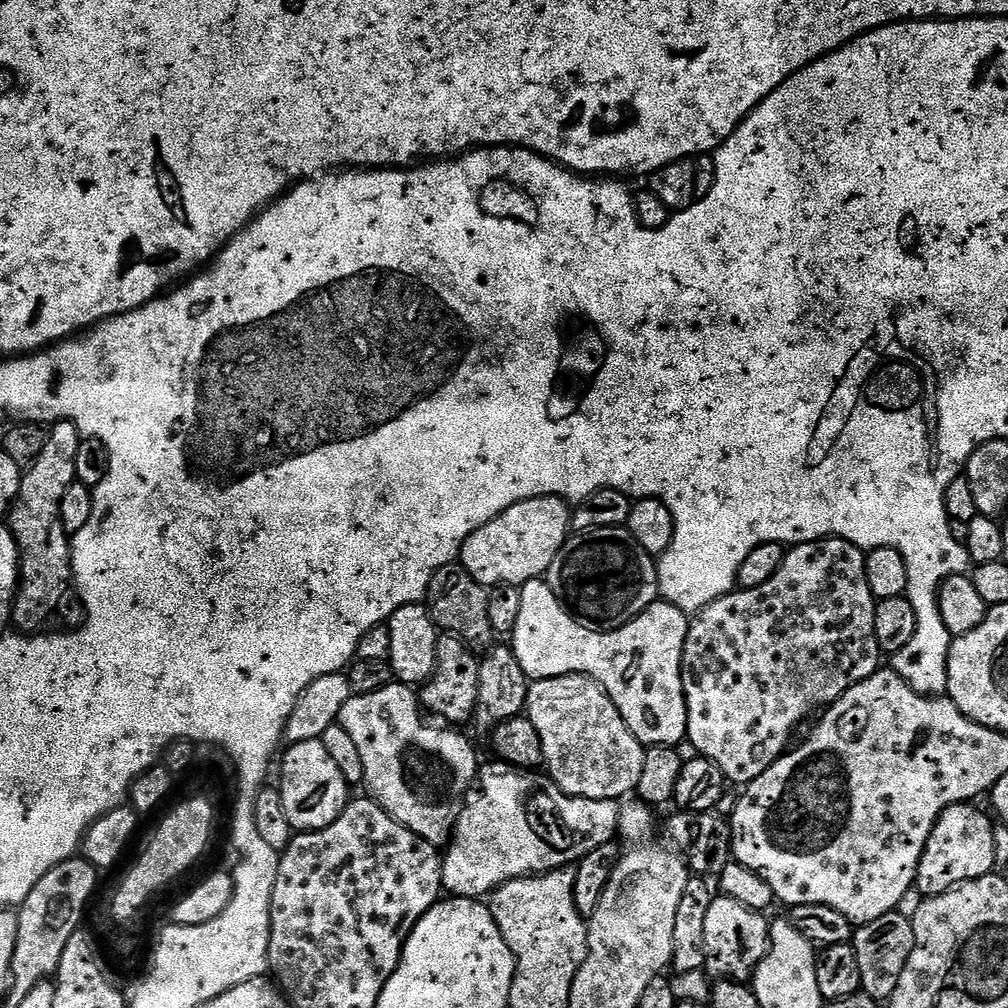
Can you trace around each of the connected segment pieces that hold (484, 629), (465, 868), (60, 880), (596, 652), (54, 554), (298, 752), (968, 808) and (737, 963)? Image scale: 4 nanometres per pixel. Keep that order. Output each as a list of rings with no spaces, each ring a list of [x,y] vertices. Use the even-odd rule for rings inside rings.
[[[459,562],[442,566],[442,570],[430,578],[426,607],[437,629],[449,636],[457,636],[474,654],[487,652],[497,639],[496,631],[490,626],[490,614],[486,611],[487,601],[488,589],[474,582],[474,578],[470,578],[470,574]]]
[[[503,762],[491,763],[485,768],[483,765],[478,787],[468,793],[464,809],[460,811],[446,845],[448,853],[443,853],[445,893],[453,897],[484,898],[511,880],[575,865],[583,856],[590,854],[590,850],[598,850],[598,846],[617,839],[621,809],[617,801],[568,796],[547,774],[518,770]]]
[[[73,858],[51,868],[30,890],[30,894],[19,905],[20,925],[18,926],[18,950],[14,950],[12,963],[12,987],[10,1000],[19,1006],[43,980],[55,977],[58,962],[62,962],[62,950],[66,942],[81,927],[80,919],[96,892],[98,869],[83,858]]]
[[[543,579],[526,582],[522,585],[520,593],[522,611],[518,618],[518,626],[514,626],[512,631],[510,647],[529,678],[545,680],[559,676],[588,676],[604,687],[618,714],[622,714],[626,726],[641,744],[675,746],[685,740],[688,735],[688,707],[680,667],[690,623],[689,613],[678,610],[678,606],[673,604],[657,602],[642,610],[642,614],[638,614],[620,628],[597,630],[577,620]]]
[[[69,420],[55,421],[47,433],[46,447],[21,475],[16,501],[6,517],[6,527],[11,530],[20,551],[20,582],[10,621],[11,627],[20,634],[43,633],[51,625],[48,623],[56,607],[74,584],[70,533],[63,529],[62,524],[62,498],[77,481],[74,461],[82,433]]]
[[[323,739],[288,744],[288,753],[280,764],[278,787],[282,794],[282,806],[286,806],[286,818],[297,833],[313,832],[330,826],[342,814],[350,799],[350,786],[338,766],[330,759]]]
[[[972,802],[951,804],[938,818],[926,842],[926,850],[918,862],[914,886],[924,898],[948,892],[962,882],[993,875],[997,867],[994,820],[987,811],[984,813],[982,809],[975,808],[976,806]]]
[[[720,894],[706,913],[706,962],[704,968],[716,980],[751,981],[768,949],[770,920],[763,911],[747,908],[742,902]]]

